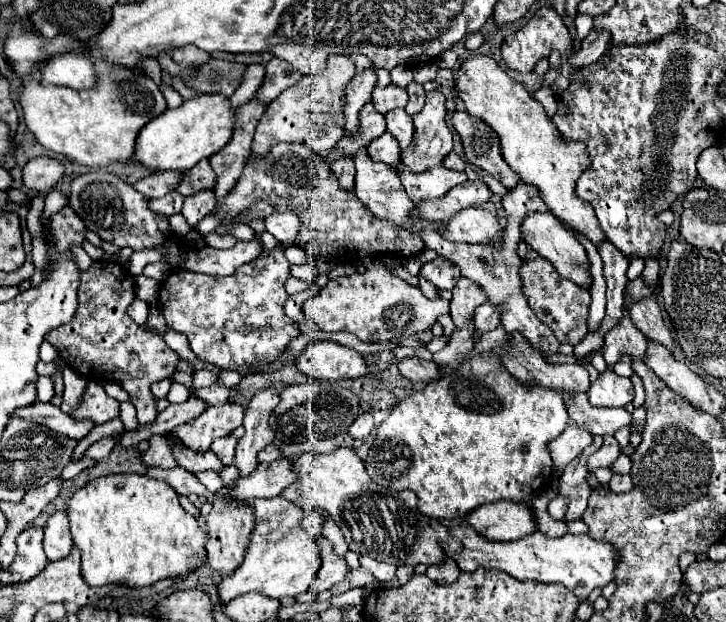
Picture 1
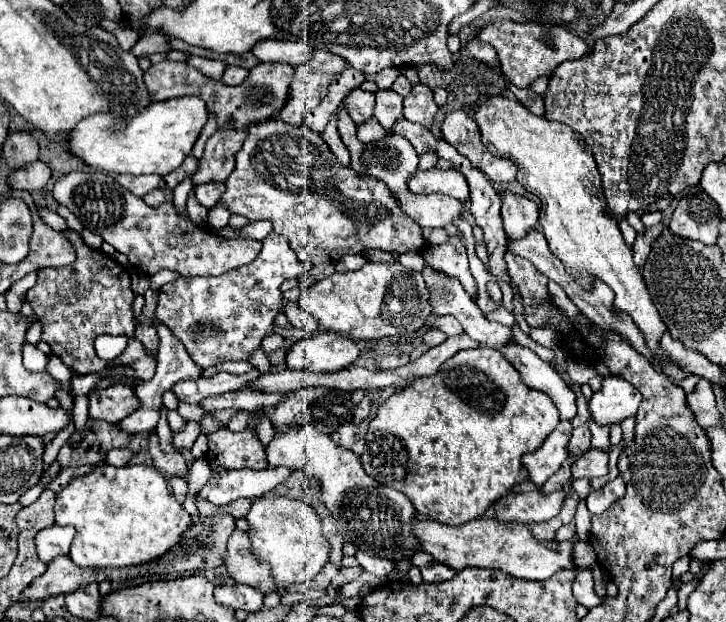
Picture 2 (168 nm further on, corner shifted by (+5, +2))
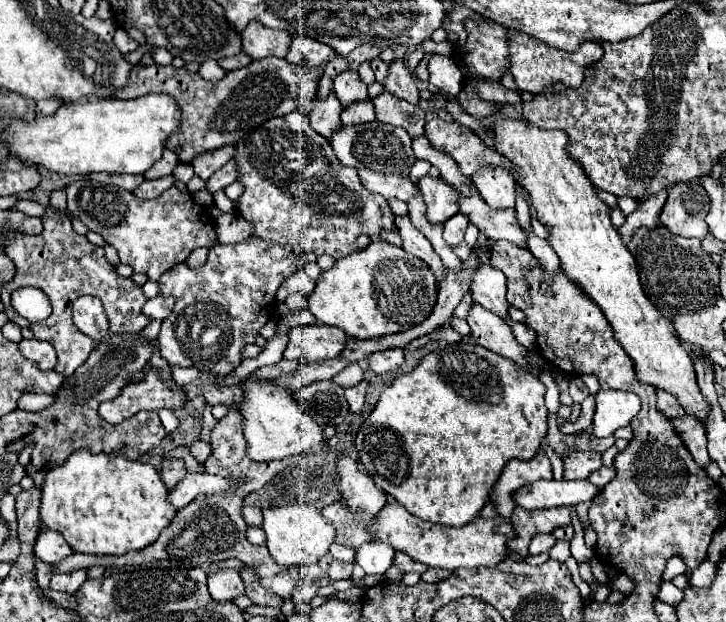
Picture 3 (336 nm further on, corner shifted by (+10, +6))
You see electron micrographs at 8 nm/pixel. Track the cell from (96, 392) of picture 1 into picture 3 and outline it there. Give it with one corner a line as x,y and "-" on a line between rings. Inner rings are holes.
150,369
144,373
144,377
138,383
126,385
120,393
120,397
112,401
104,401
98,407
98,415
118,425
124,419
130,419
138,411
160,411
160,409
182,409
186,403
186,391
180,385
166,385
160,377
158,369

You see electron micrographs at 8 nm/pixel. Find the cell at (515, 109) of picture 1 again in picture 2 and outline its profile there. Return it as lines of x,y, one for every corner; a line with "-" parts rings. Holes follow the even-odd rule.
491,95
489,99
479,99
473,111
473,119
479,125
483,145
503,159
511,159
517,167
517,181
531,191
539,201
543,215
539,219
541,231
565,267
579,277
581,285
589,287
591,277
605,281
615,293
615,309
627,311
637,327
643,331
649,349
663,361
663,369
671,377
687,377
689,373
677,367
661,349
659,339
665,333
665,323
661,321
643,277
633,263
633,251
623,241
623,235
615,223
605,213
605,199
601,193
601,177
591,149
585,145
583,137
563,123
549,121
545,117
533,115
517,99
505,99
501,95

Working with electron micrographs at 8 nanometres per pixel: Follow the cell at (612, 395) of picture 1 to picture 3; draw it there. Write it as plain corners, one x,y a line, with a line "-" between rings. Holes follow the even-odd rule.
598,391
596,393
596,415
594,415
594,437
614,435
616,429
630,425
634,415
640,411
640,399
628,391

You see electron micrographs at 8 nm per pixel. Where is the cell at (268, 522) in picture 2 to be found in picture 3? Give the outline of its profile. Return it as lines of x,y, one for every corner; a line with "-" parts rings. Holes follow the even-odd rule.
296,503
292,507
276,507
276,509
266,509
264,513
264,523
262,529
266,533
266,547
270,555
276,559
280,565
310,565
318,563
322,555
328,553
330,545
334,543
336,529
328,519
322,517
322,513
306,503

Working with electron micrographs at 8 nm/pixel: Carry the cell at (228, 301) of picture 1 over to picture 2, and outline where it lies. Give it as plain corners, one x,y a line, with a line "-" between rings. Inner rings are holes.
269,233
263,239
261,255
239,269
233,269
229,273
223,273
221,277
179,277
173,283
167,283
159,289
159,303
157,303
157,319
171,329
171,333
185,345
189,357
203,367
203,365
217,365
223,361
247,361
253,351
259,349
263,337
275,333
273,321
281,311
283,305
283,293
281,283
291,277
301,277
307,273
307,265
297,261
297,253
289,247
285,237
279,237
277,233

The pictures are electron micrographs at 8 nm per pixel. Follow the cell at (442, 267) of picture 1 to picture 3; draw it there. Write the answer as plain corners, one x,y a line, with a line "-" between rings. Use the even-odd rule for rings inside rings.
462,213
454,215
452,219
448,219
444,223
444,241
452,247
452,245
458,245
462,239
464,239
464,233
466,233
466,227
468,227
470,219

